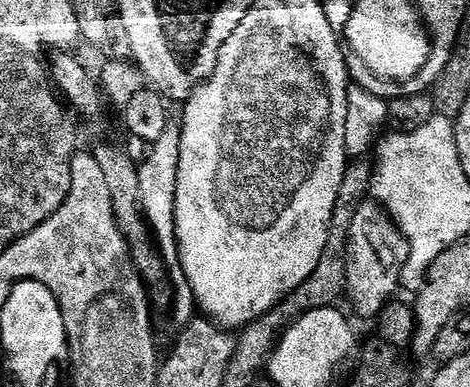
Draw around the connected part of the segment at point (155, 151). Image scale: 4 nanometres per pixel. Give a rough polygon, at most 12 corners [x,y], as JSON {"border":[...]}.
{"border":[[164,98],[166,129],[140,163],[141,209],[175,286],[178,327],[197,312],[178,254],[175,194],[182,101]]}

